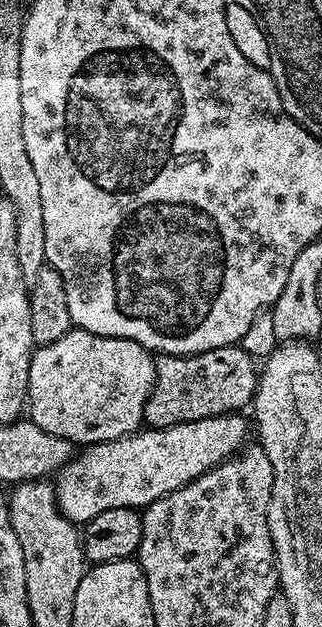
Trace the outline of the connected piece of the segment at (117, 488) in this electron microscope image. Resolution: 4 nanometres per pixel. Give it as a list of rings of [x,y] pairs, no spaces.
[[[228,413],[172,427],[140,429],[134,435],[126,435],[117,441],[90,444],[84,450],[87,451],[84,455],[83,452],[76,454],[75,458],[54,476],[55,502],[59,504],[59,512],[76,525],[86,525],[93,517],[105,513],[105,509],[148,507],[154,499],[173,493],[178,487],[184,487],[189,481],[201,477],[201,473],[205,473],[209,468],[224,463],[232,455],[238,455],[244,450],[248,440],[246,441],[247,423],[243,417],[239,413]]]

